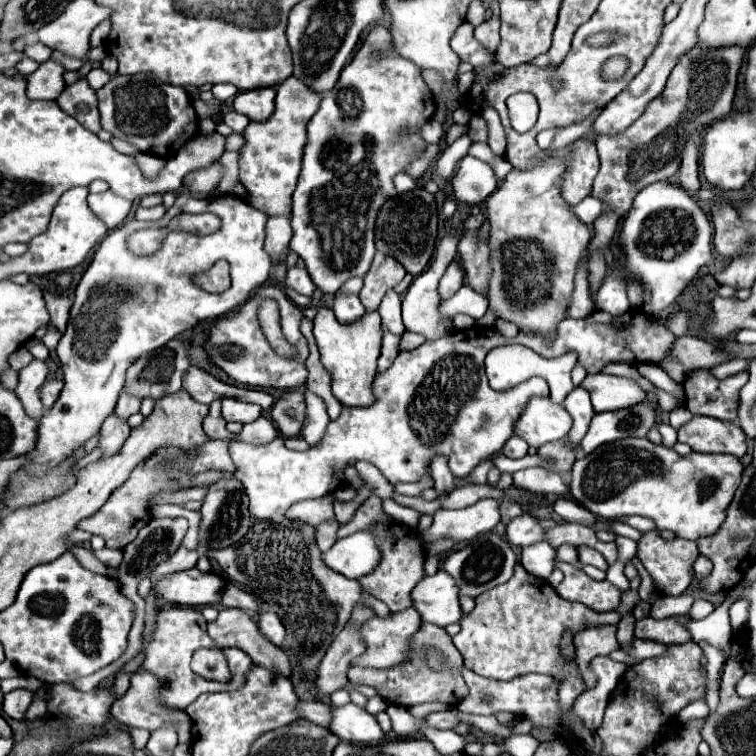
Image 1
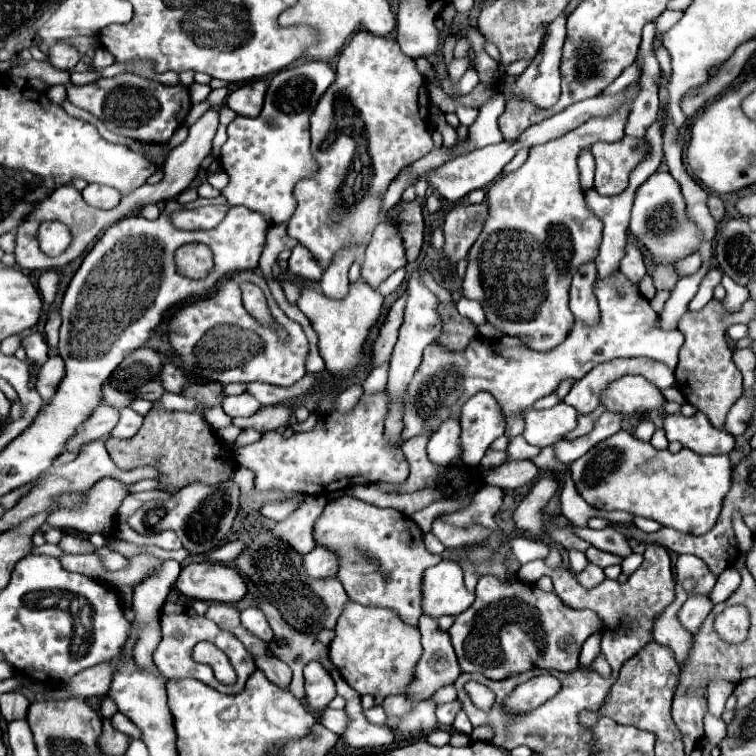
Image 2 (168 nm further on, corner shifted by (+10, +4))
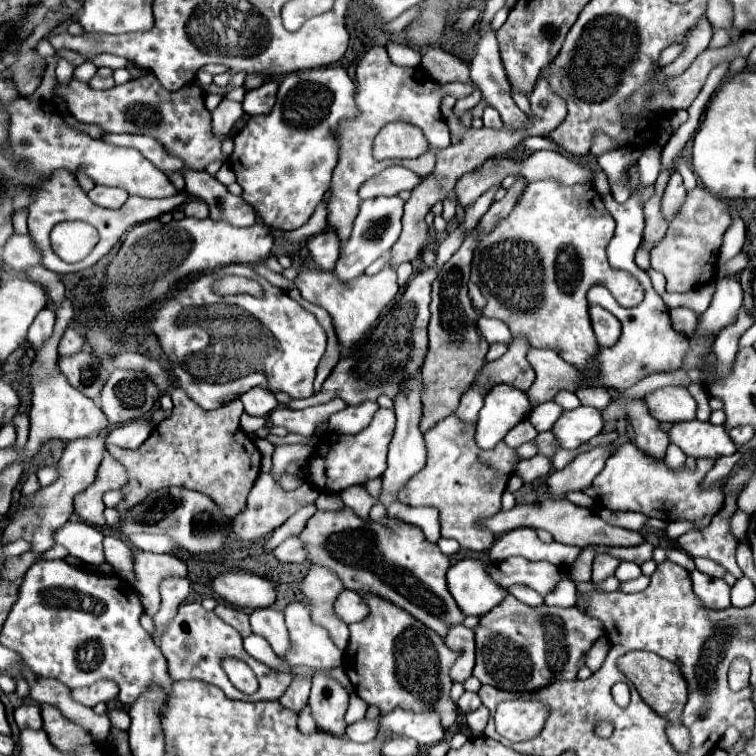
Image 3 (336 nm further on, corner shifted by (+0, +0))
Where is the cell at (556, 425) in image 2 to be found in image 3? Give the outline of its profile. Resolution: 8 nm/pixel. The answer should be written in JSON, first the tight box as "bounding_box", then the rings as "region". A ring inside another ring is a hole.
{"bounding_box":[552,406,604,448],"region":[[[578,406],[574,410],[564,410],[558,422],[552,428],[558,444],[562,448],[578,448],[580,444],[588,442],[604,428],[600,410],[592,406]]]}

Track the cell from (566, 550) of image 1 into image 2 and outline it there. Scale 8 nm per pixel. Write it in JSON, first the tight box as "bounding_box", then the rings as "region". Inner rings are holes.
{"bounding_box":[570,550,590,572],"region":[[[570,550],[570,564],[572,564],[574,572],[582,572],[590,562],[588,562],[588,558],[586,558],[584,552],[580,552],[580,550]]]}

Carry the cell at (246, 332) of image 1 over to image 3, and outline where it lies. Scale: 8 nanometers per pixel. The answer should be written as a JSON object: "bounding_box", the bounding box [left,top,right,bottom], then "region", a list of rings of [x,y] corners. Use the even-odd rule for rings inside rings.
{"bounding_box":[150,264,326,410],"region":[[[230,264],[222,270],[200,274],[188,286],[168,294],[168,298],[154,310],[150,328],[172,360],[176,382],[204,410],[214,410],[230,400],[236,400],[252,386],[266,386],[274,392],[286,392],[290,398],[308,398],[314,394],[312,382],[316,378],[316,366],[326,350],[326,334],[316,318],[294,302],[284,290],[272,286],[266,278],[258,276],[250,266],[244,264]],[[228,274],[246,276],[260,282],[264,288],[264,298],[250,298],[250,294],[216,294],[214,284]]]}

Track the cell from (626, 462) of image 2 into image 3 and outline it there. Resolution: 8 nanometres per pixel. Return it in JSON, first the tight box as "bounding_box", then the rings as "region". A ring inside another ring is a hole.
{"bounding_box":[586,442,724,530],"region":[[[622,442],[614,446],[610,458],[602,472],[594,478],[592,486],[586,488],[586,494],[594,502],[612,512],[642,512],[650,518],[664,518],[668,522],[690,522],[696,530],[702,530],[710,520],[722,510],[724,504],[724,482],[718,480],[712,486],[704,486],[704,476],[714,466],[712,458],[698,458],[696,468],[688,470],[670,470],[664,460],[650,458],[646,452],[638,450],[634,442]]]}

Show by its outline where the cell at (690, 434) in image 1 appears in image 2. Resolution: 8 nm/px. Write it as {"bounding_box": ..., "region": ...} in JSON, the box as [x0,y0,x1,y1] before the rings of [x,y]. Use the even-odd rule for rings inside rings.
{"bounding_box":[664,412,734,454],"region":[[[702,412],[690,418],[682,414],[666,416],[664,432],[670,442],[680,442],[696,454],[728,454],[734,448],[734,436],[714,428]]]}

